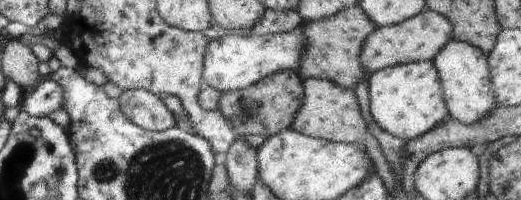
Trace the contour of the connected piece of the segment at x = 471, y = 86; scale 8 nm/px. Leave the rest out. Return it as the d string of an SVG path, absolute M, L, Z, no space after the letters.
M451 38L433 62L441 81L441 91L443 91L448 117L461 121L465 125L473 125L498 106L491 89L488 59L479 47L467 41Z

